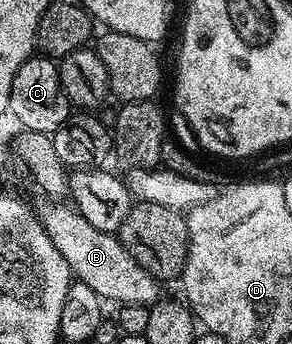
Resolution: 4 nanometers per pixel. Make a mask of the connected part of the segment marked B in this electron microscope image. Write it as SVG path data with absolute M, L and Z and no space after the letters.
M66 205L44 206L42 215L40 213L40 222L48 239L56 243L56 251L64 255L64 263L68 263L71 274L88 287L92 287L92 291L96 291L96 295L106 303L118 301L117 303L122 305L149 306L159 300L159 282L124 251L117 236L113 233L101 233L96 227L92 227L92 223L88 223L88 219L84 219L84 215L80 215L77 209Z

